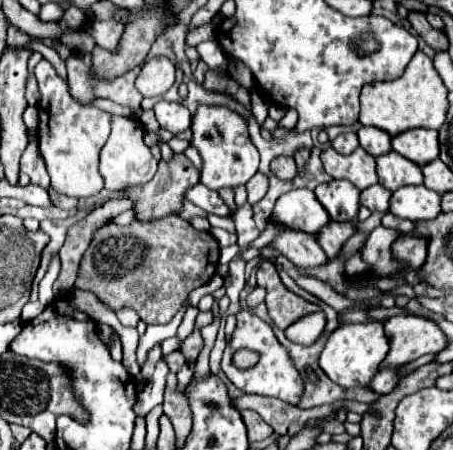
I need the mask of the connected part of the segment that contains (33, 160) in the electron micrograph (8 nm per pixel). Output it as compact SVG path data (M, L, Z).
M31 142L21 156L21 172L29 176L31 183L49 190L50 177L45 172L45 162L41 160L41 154L35 142Z

